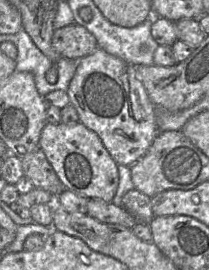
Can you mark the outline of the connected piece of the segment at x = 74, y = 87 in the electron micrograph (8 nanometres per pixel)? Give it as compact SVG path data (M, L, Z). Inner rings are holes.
M97 48L80 59L66 91L79 122L94 131L117 165L132 166L140 160L158 134L158 111L137 76L135 67Z

